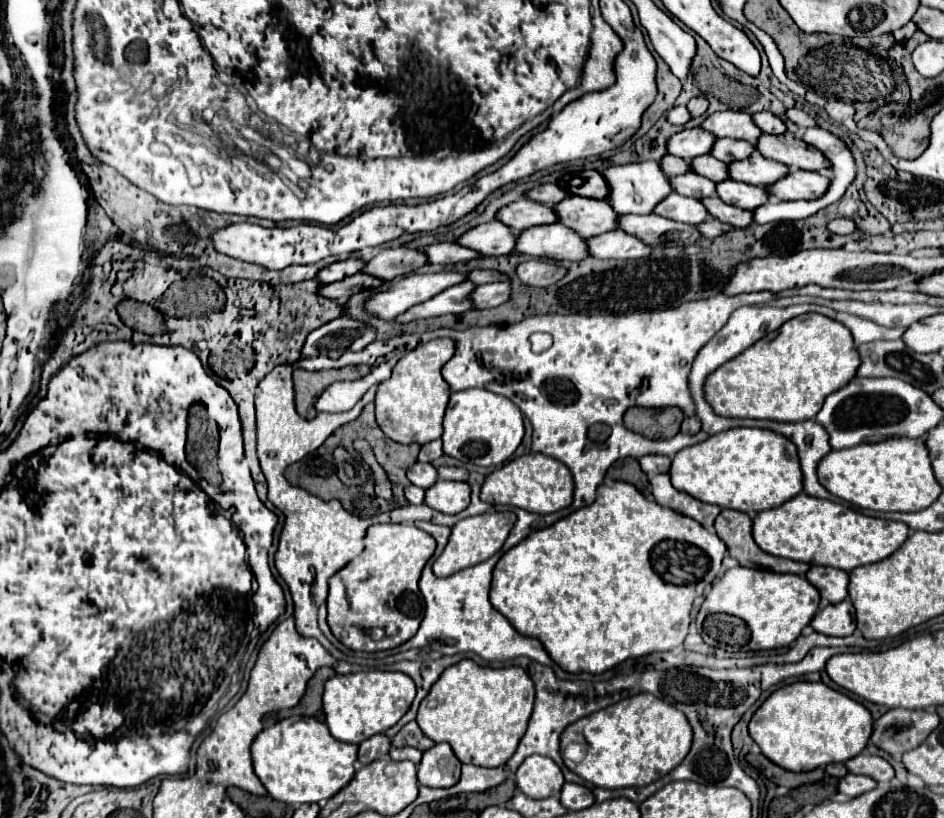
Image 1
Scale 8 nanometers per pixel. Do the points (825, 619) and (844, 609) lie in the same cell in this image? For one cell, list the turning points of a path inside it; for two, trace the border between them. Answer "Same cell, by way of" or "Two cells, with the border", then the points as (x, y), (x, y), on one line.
Same cell, by way of (826, 613)

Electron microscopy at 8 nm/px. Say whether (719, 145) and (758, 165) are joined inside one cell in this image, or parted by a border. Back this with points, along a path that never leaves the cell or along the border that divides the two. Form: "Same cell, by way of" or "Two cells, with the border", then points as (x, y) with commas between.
Two cells, with the border (726, 164), (729, 163), (729, 161), (734, 161), (737, 159), (743, 160), (745, 157), (748, 157), (753, 151), (755, 151)

